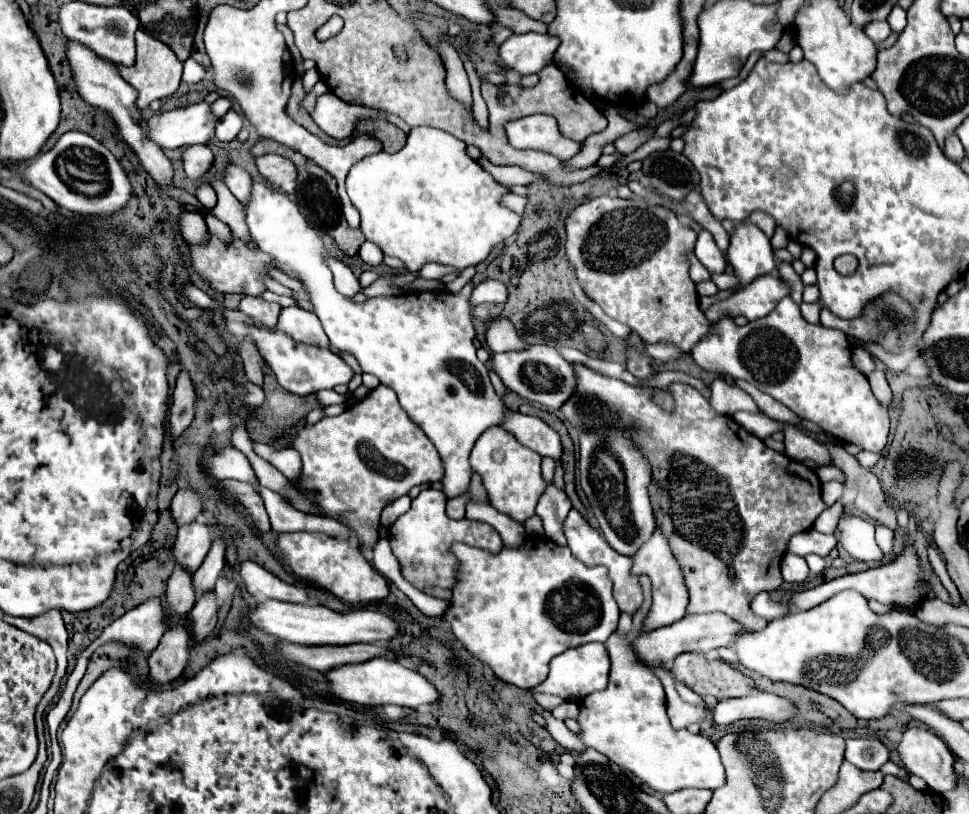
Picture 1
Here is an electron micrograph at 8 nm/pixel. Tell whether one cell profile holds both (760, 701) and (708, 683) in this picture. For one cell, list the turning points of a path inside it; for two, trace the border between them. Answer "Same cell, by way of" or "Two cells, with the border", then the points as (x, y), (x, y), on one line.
Two cells, with the border (716, 701), (727, 698), (745, 697), (751, 695), (753, 692), (755, 692), (755, 690)

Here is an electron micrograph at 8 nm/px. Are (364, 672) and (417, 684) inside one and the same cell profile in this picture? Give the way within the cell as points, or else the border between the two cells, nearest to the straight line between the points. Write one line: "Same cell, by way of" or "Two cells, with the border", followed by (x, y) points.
Same cell, by way of (391, 679)

